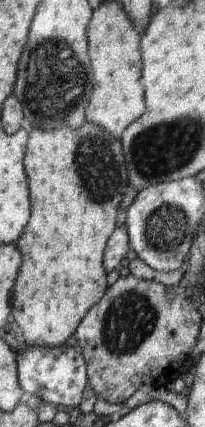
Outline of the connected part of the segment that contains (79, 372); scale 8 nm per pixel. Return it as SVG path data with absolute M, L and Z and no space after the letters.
M67 346L54 347L30 347L17 353L18 374L20 386L27 397L36 395L54 407L64 405L64 407L80 406L87 378L86 363L82 358L78 348Z

